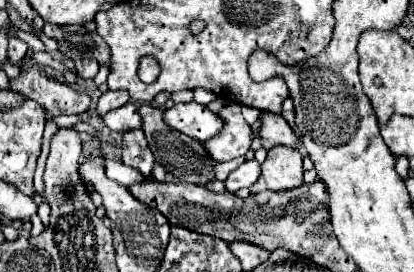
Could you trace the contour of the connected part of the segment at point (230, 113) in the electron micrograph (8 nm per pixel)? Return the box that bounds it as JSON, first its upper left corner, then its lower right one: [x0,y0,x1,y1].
[204,102,254,162]

